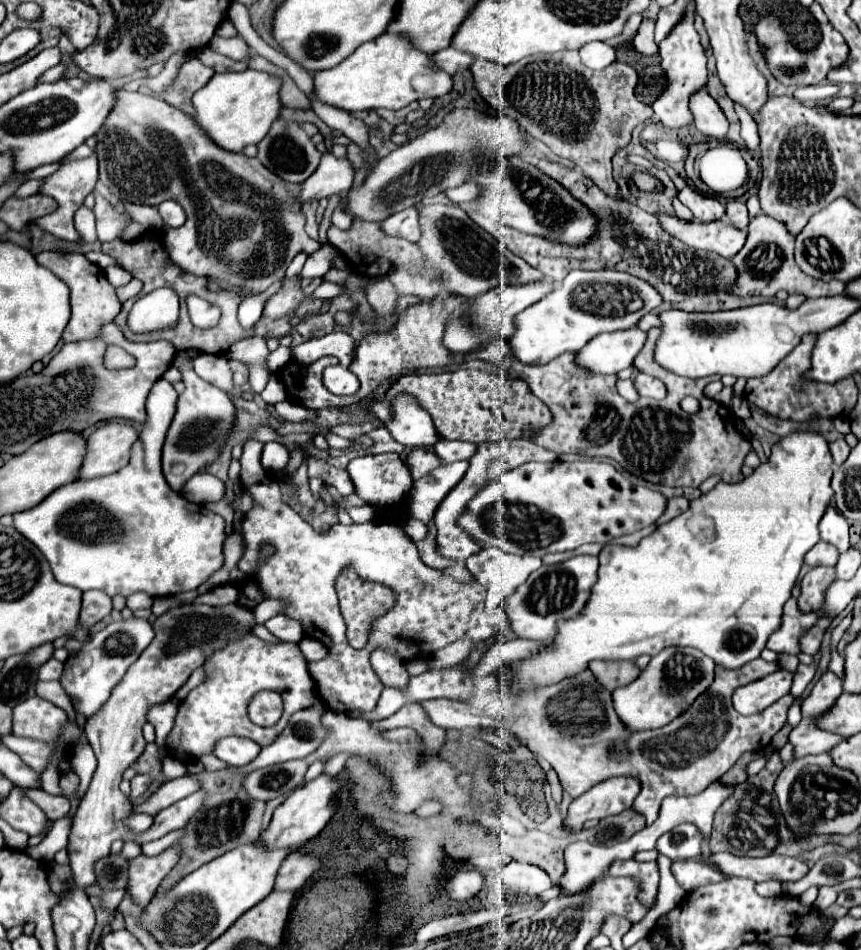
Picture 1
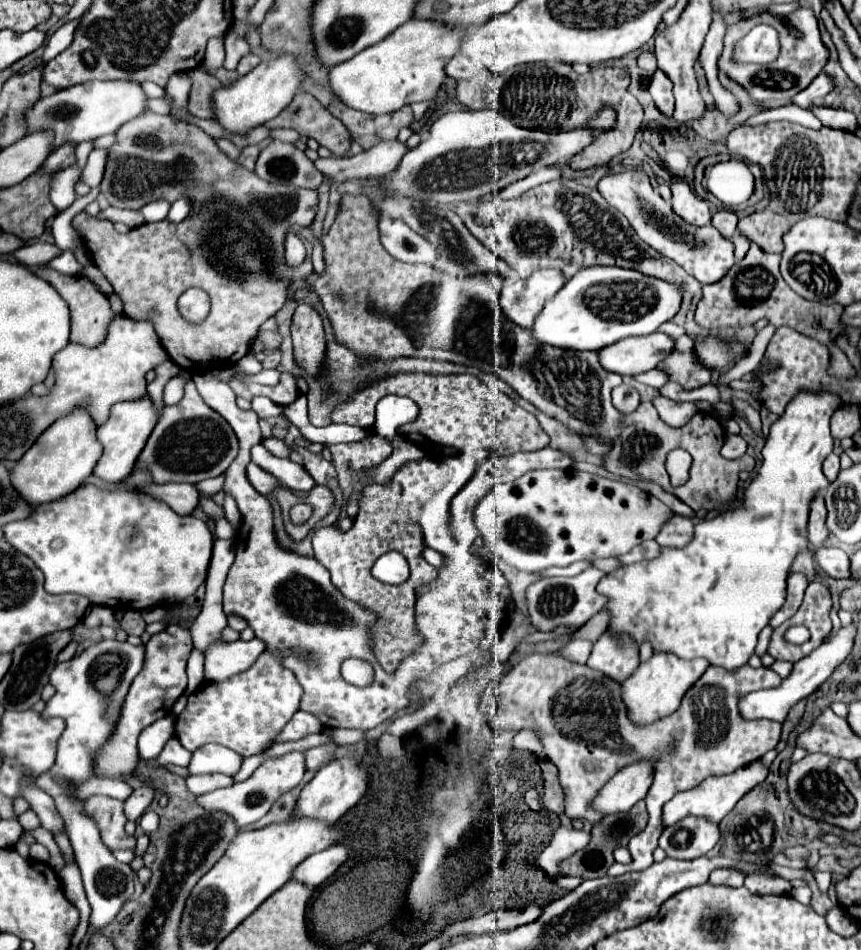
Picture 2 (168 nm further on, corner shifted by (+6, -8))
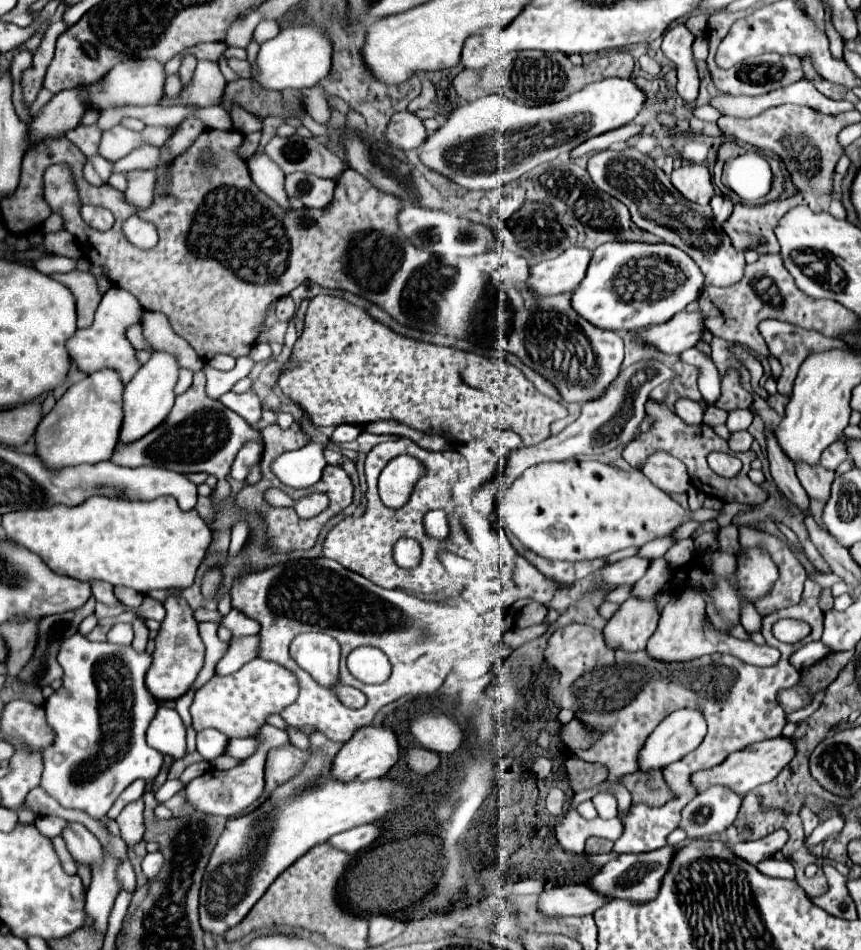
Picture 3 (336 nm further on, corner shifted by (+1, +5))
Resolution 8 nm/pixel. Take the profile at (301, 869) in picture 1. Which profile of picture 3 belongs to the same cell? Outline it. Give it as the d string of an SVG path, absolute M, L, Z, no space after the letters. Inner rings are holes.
M362 825L362 827L354 827L354 829L348 829L348 831L342 831L334 837L330 837L328 845L352 855L352 853L364 849L366 845L370 845L378 835L380 835L380 829L376 825Z

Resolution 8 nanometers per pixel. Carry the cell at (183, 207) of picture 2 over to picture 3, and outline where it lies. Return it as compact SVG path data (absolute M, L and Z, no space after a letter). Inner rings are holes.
M260 132L246 134L241 146L237 150L237 153L245 160L249 159L257 152L257 147L260 144L260 141Z

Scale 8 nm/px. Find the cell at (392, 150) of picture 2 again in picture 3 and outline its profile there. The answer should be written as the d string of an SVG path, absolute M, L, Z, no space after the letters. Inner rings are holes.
M402 111L402 113L394 113L388 127L386 127L386 133L384 133L384 139L388 145L392 147L398 147L398 149L416 149L422 145L422 141L426 139L426 129L422 125L422 121L410 113L410 111Z

